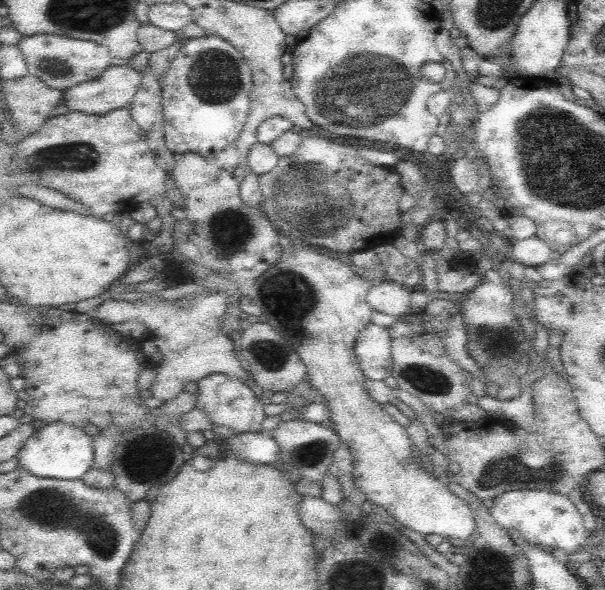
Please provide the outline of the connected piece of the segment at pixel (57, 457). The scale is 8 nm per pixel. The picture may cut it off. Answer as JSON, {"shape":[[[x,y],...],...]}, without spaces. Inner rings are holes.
{"shape":[[[55,421],[36,430],[18,453],[18,465],[37,477],[81,480],[94,462],[93,437],[77,425]]]}

